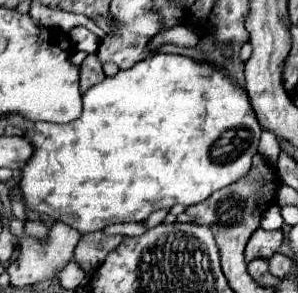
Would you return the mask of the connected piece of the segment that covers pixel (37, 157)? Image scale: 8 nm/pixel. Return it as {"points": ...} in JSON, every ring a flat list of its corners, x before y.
{"points":[[156,53,154,57,140,61,132,69,118,71,114,77,104,79,104,81,100,81,100,85,94,85,92,89,88,89,82,95,82,103,84,103,84,109,76,121,70,121,64,125,40,121,34,125,34,135,30,135,30,143,34,147,34,153,28,159,28,163,24,165,24,171,18,181,18,187,22,191,22,199,24,199,24,207,28,211,34,211,38,215,46,215,46,217,60,221,60,223,66,223,66,225,78,229,80,233,102,231,104,227,108,227,112,223,146,221,150,213,154,213,162,207,170,209,176,203,188,207,188,205,196,205,196,203,208,199,216,189,222,189,222,187,238,181,240,177,244,177,250,171,250,161,258,151,258,141,260,141,260,133,262,133,262,127,258,125,256,115,252,111,252,105,248,101,248,93,238,83,232,83,228,77,224,77,222,73,212,69,210,63,196,63,196,61,182,57,182,55]]}

